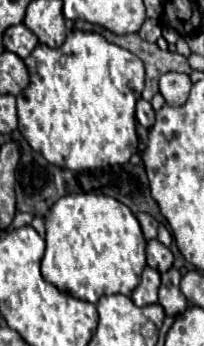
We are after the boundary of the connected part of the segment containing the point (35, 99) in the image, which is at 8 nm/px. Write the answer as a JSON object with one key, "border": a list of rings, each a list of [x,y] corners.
{"border":[[[72,29],[62,47],[50,49],[48,45],[38,45],[24,63],[30,73],[30,85],[16,97],[18,129],[28,145],[42,153],[48,163],[82,171],[126,163],[138,151],[134,107],[144,89],[144,65],[136,55],[110,43],[98,31]]]}

